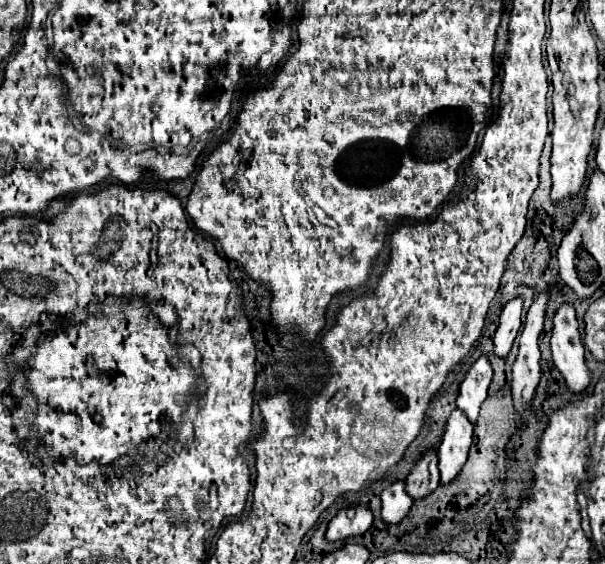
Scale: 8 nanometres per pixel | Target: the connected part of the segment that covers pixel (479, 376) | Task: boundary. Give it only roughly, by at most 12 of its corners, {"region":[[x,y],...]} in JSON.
{"region":[[479,356],[459,386],[457,406],[477,422],[493,370]]}

